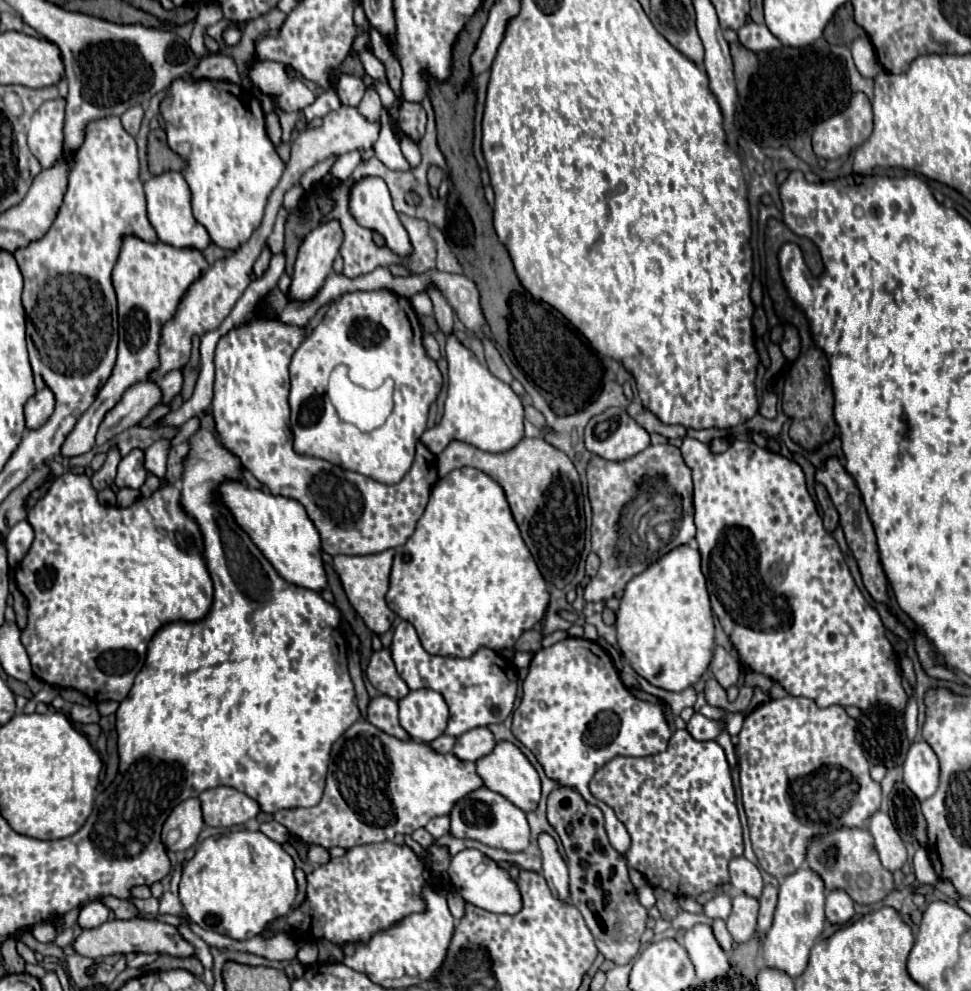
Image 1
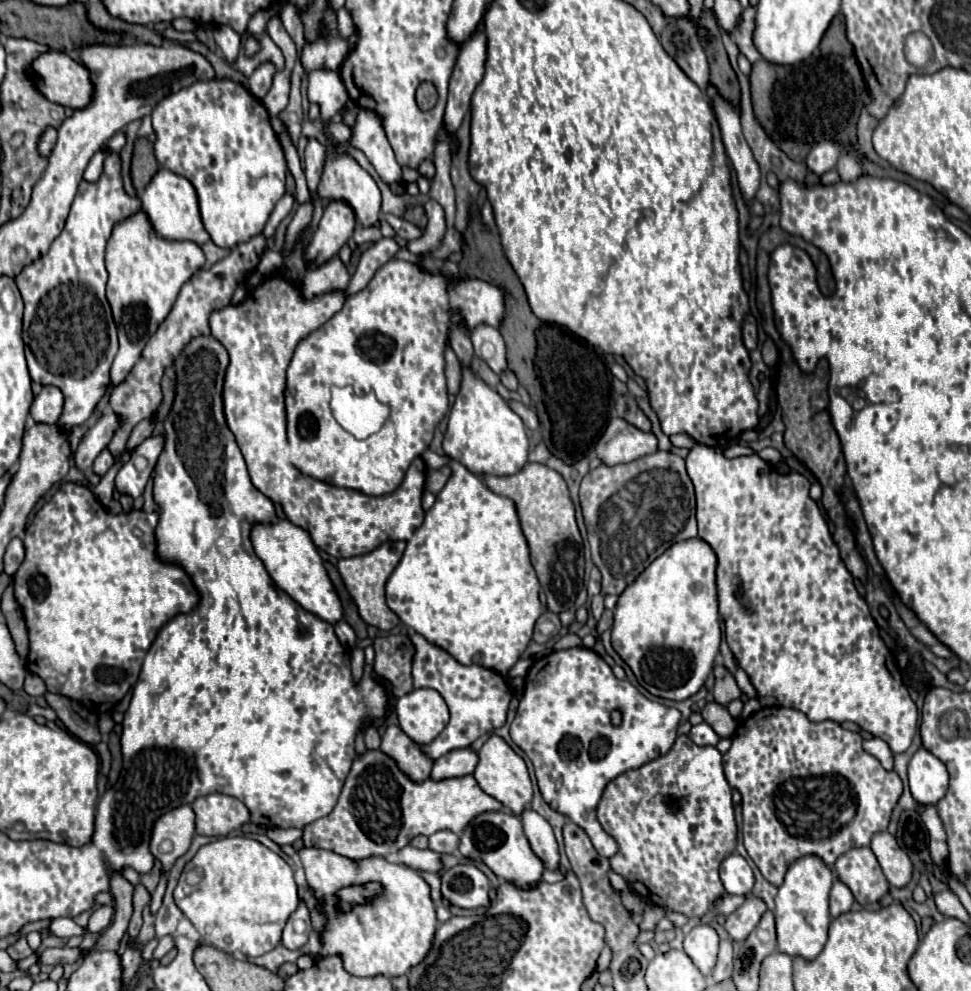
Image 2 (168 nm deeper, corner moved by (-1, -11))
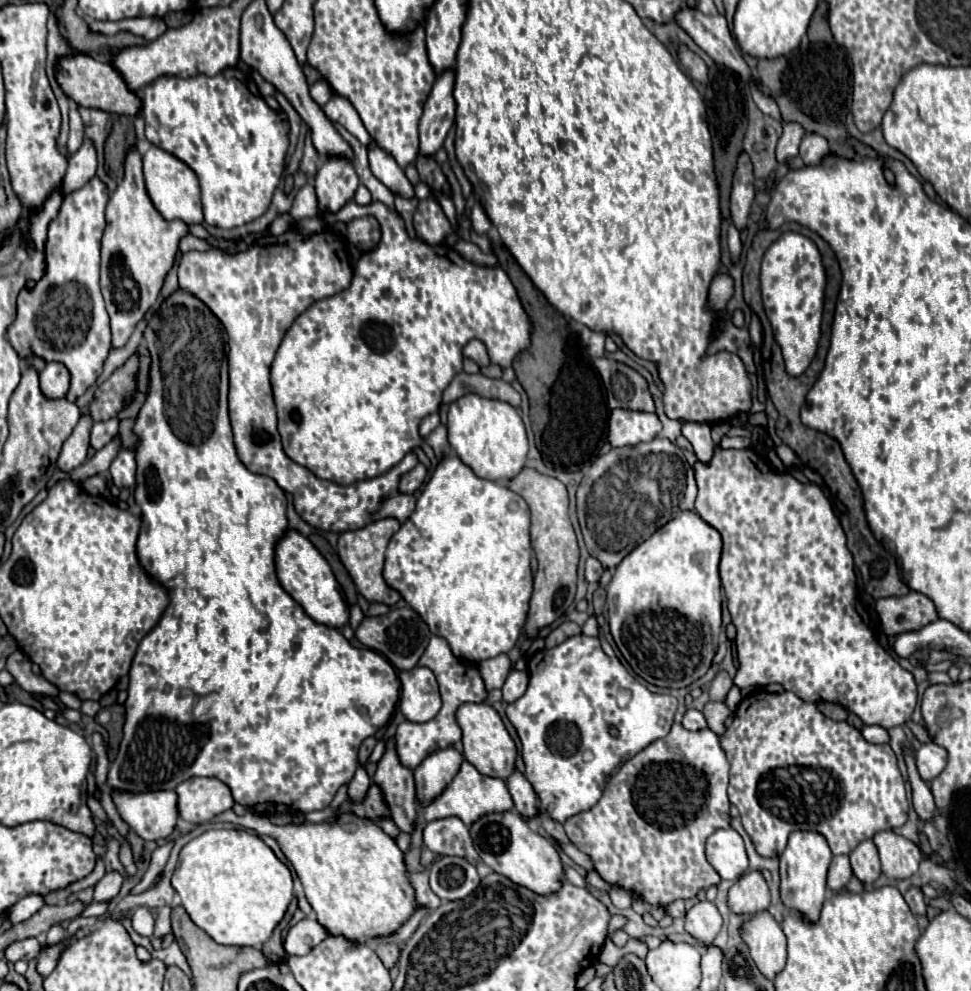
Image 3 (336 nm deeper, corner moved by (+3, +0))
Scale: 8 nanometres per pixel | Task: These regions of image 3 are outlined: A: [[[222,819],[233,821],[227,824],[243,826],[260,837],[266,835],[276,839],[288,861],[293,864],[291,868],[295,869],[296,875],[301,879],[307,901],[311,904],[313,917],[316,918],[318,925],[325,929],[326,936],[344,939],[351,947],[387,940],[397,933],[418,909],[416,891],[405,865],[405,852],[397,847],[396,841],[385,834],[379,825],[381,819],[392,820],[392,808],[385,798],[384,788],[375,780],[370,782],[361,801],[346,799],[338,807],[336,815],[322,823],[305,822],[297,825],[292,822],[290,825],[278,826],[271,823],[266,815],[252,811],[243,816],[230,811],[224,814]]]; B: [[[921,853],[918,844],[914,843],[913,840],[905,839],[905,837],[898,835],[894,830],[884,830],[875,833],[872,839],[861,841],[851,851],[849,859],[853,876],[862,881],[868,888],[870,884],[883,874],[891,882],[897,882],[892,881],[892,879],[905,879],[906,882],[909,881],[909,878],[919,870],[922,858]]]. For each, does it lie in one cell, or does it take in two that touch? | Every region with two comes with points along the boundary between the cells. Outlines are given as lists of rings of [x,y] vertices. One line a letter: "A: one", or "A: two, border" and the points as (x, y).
A: two, border (329, 821), (333, 821), (341, 815), (349, 814), (360, 819), (372, 820), (378, 824)
B: two, border (872, 839), (877, 849), (882, 874)

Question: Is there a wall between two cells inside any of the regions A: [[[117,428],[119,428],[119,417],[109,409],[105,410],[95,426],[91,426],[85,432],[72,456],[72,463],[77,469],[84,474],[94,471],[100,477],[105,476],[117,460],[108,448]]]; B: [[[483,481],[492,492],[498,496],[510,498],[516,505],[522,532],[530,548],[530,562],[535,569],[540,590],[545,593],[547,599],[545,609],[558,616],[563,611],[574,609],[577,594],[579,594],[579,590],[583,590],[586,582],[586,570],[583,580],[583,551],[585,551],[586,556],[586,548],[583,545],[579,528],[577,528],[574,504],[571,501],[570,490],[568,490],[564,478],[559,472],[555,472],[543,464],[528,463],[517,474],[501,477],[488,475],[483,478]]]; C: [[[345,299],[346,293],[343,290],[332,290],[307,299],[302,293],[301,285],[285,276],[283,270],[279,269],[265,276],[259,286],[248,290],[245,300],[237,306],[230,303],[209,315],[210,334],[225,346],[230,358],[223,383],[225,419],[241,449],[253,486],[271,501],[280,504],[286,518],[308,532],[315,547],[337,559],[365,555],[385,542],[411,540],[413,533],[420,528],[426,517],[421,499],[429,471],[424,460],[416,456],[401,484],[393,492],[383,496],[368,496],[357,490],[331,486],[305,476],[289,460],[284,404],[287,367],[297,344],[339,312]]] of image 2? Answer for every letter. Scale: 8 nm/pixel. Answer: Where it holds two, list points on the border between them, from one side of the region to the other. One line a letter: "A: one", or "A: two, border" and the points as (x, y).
A: two, border (107, 447), (93, 461), (92, 470)
B: one
C: one

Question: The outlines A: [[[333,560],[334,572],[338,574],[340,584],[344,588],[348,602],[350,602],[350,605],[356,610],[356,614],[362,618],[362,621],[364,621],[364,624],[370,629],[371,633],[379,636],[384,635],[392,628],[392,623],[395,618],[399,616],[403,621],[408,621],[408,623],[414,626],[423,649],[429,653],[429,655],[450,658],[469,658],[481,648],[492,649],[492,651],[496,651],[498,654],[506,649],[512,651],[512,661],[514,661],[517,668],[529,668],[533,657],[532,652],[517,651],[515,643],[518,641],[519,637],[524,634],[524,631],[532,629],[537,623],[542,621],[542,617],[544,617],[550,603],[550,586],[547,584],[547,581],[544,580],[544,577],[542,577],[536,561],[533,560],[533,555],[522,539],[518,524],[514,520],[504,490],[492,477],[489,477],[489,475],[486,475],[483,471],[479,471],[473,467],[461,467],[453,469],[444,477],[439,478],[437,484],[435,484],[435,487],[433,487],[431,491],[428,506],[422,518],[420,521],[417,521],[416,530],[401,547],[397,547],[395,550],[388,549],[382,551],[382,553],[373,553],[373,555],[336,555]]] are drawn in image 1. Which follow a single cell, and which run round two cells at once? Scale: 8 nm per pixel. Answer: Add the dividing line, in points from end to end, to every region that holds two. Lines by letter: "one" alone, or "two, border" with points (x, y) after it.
A: two, border (395, 550), (390, 567), (388, 589), (384, 598), (385, 603), (396, 616)

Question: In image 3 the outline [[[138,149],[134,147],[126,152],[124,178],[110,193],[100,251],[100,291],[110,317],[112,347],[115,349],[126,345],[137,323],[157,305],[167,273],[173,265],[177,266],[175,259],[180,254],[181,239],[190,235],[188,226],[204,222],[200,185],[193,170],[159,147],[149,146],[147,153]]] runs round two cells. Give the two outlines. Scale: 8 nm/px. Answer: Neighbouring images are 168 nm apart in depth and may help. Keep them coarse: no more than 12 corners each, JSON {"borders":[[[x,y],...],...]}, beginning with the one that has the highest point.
{"borders":[[[167,151],[142,153],[151,202],[166,221],[203,223],[197,175]],[[142,151],[110,193],[100,291],[124,347],[190,235],[149,197]]]}

